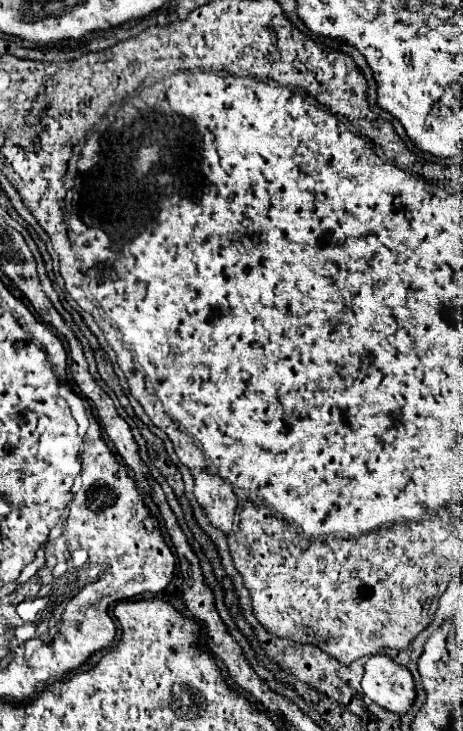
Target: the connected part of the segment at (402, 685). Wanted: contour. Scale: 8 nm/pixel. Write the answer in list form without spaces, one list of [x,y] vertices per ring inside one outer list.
[[[380,654],[366,662],[362,690],[372,702],[396,714],[408,712],[416,698],[412,674]]]

